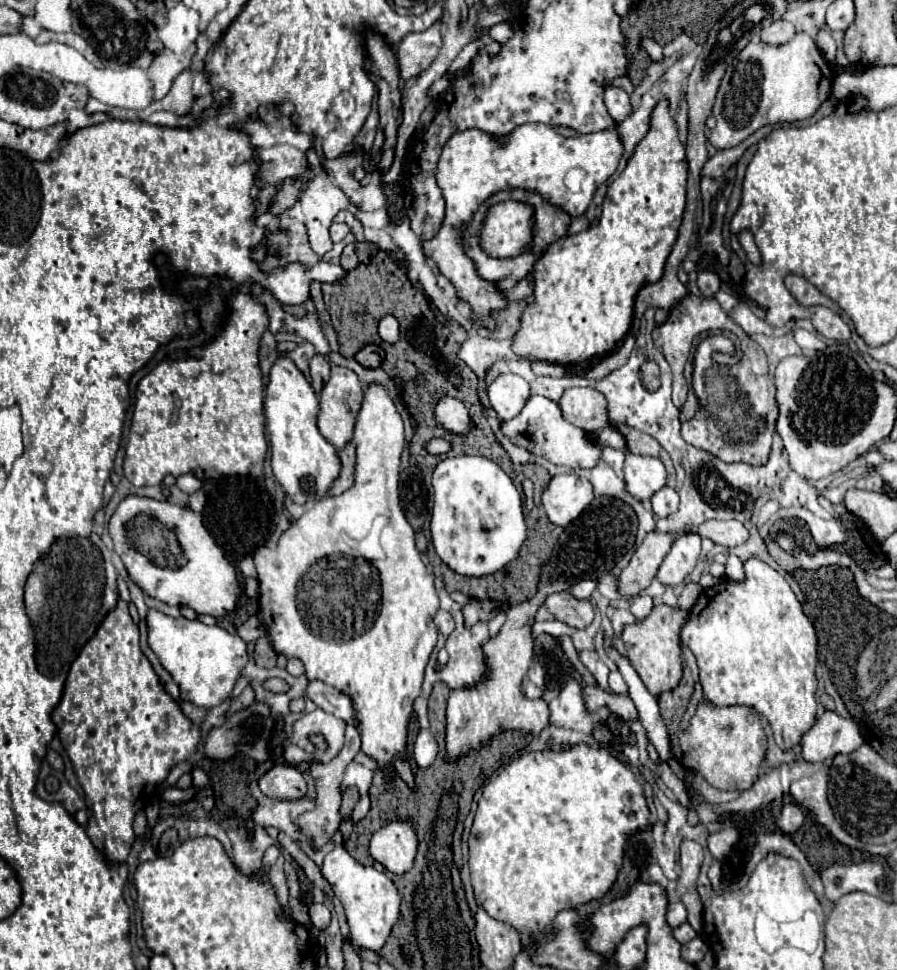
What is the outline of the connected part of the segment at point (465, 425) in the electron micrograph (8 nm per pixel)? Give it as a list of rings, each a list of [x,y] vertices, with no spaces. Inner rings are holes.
[[[441,398],[435,404],[435,420],[447,432],[453,432],[459,436],[467,436],[473,428],[469,410],[457,398]]]

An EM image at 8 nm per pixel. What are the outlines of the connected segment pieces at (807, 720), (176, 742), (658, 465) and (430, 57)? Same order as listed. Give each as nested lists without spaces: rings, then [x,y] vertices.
[[[755,556],[743,562],[743,570],[745,580],[735,582],[731,578],[721,578],[719,584],[699,594],[697,604],[689,612],[689,620],[681,630],[681,642],[697,658],[703,696],[717,706],[743,704],[755,708],[769,720],[777,746],[789,750],[815,722],[817,634],[811,620],[803,614],[791,586],[777,570]]]
[[[117,598],[115,608],[103,618],[97,634],[93,634],[93,638],[81,648],[81,654],[73,660],[63,698],[53,710],[51,720],[57,726],[59,740],[73,762],[77,780],[91,802],[91,816],[85,826],[91,842],[111,860],[123,862],[135,840],[131,824],[137,812],[137,800],[147,786],[147,780],[165,782],[171,768],[191,758],[201,742],[201,728],[193,724],[181,712],[179,702],[165,692],[161,678],[141,652],[139,628],[123,598]]]
[[[627,454],[625,460],[625,484],[631,496],[645,500],[665,486],[667,470],[659,458]]]
[[[435,22],[425,32],[411,32],[397,44],[399,76],[403,80],[417,78],[431,66],[441,48],[441,22]]]

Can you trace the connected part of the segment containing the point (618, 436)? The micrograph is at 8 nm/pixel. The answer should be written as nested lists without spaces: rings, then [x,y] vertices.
[[[607,426],[605,430],[601,430],[601,432],[599,432],[599,444],[621,448],[621,446],[625,446],[625,438],[623,438],[623,434],[621,434],[617,428]]]

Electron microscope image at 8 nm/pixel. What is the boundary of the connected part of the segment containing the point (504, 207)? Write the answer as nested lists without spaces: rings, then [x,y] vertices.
[[[513,200],[491,206],[481,226],[483,250],[499,258],[521,254],[531,242],[531,214],[527,204]]]

